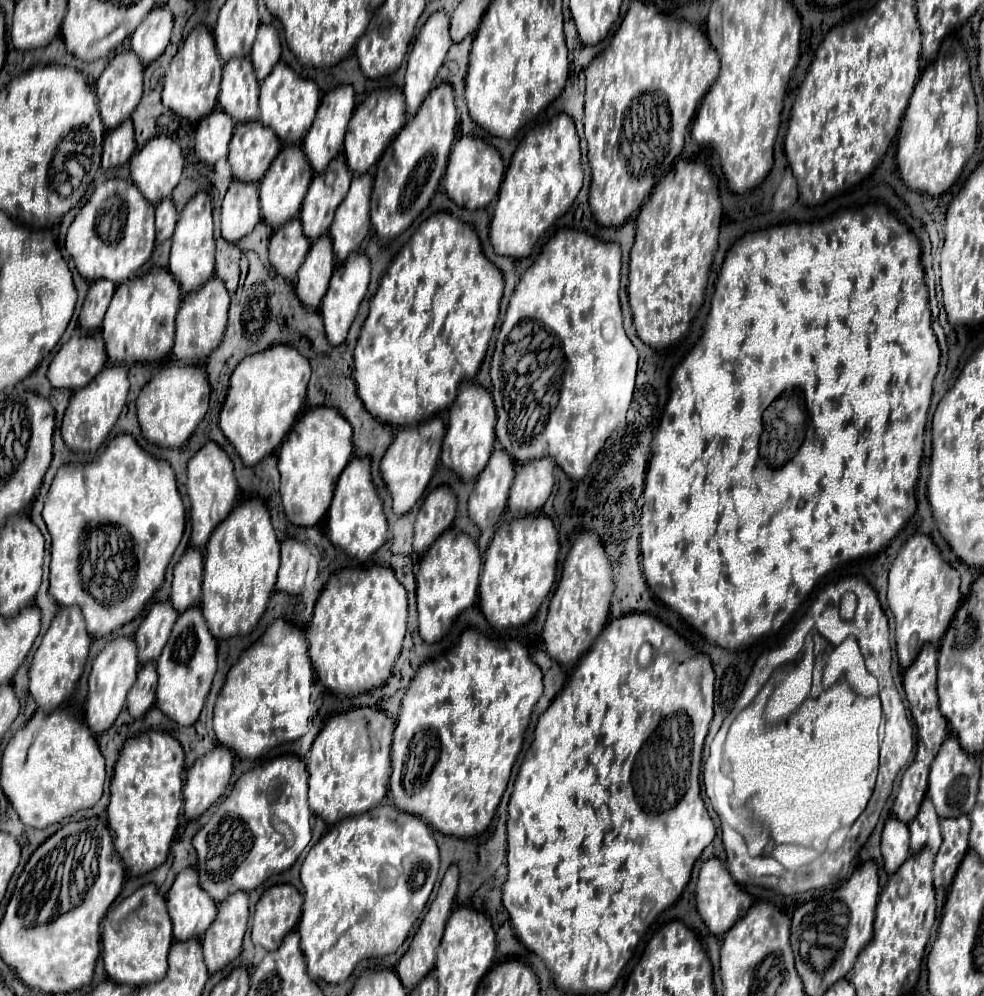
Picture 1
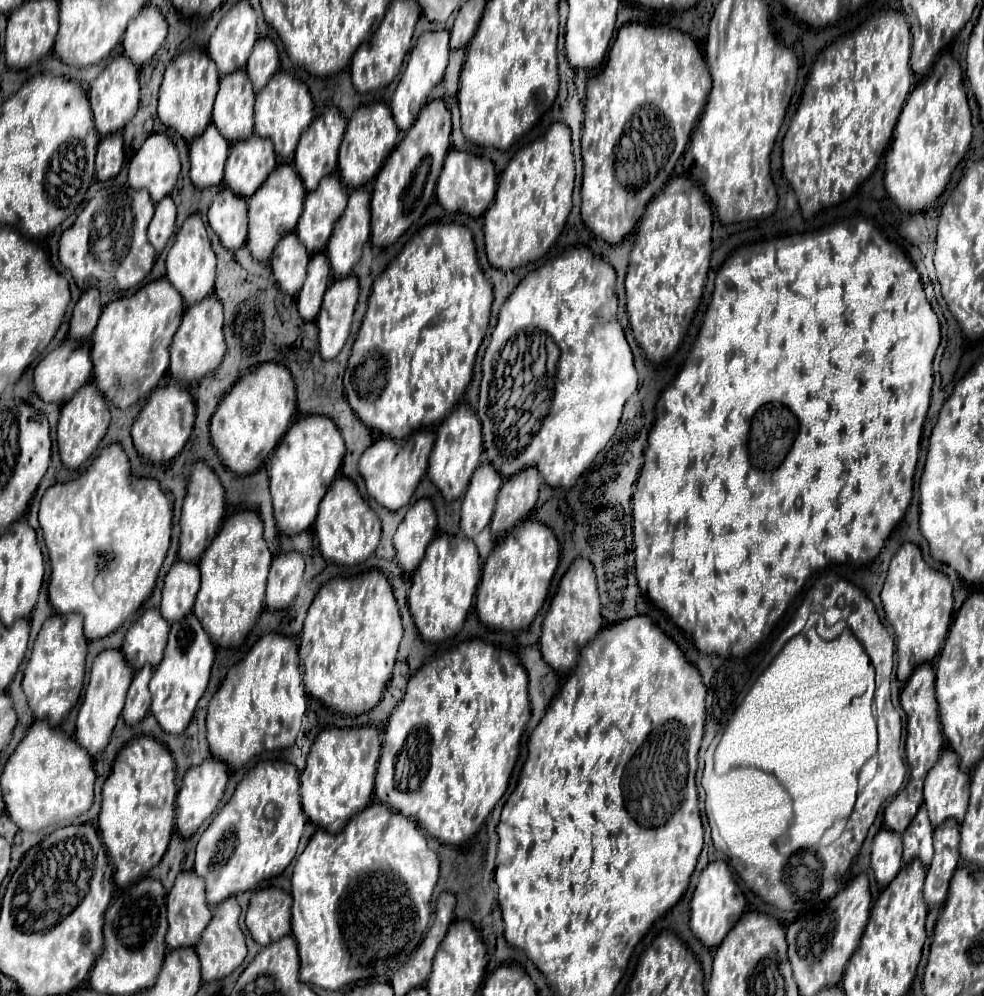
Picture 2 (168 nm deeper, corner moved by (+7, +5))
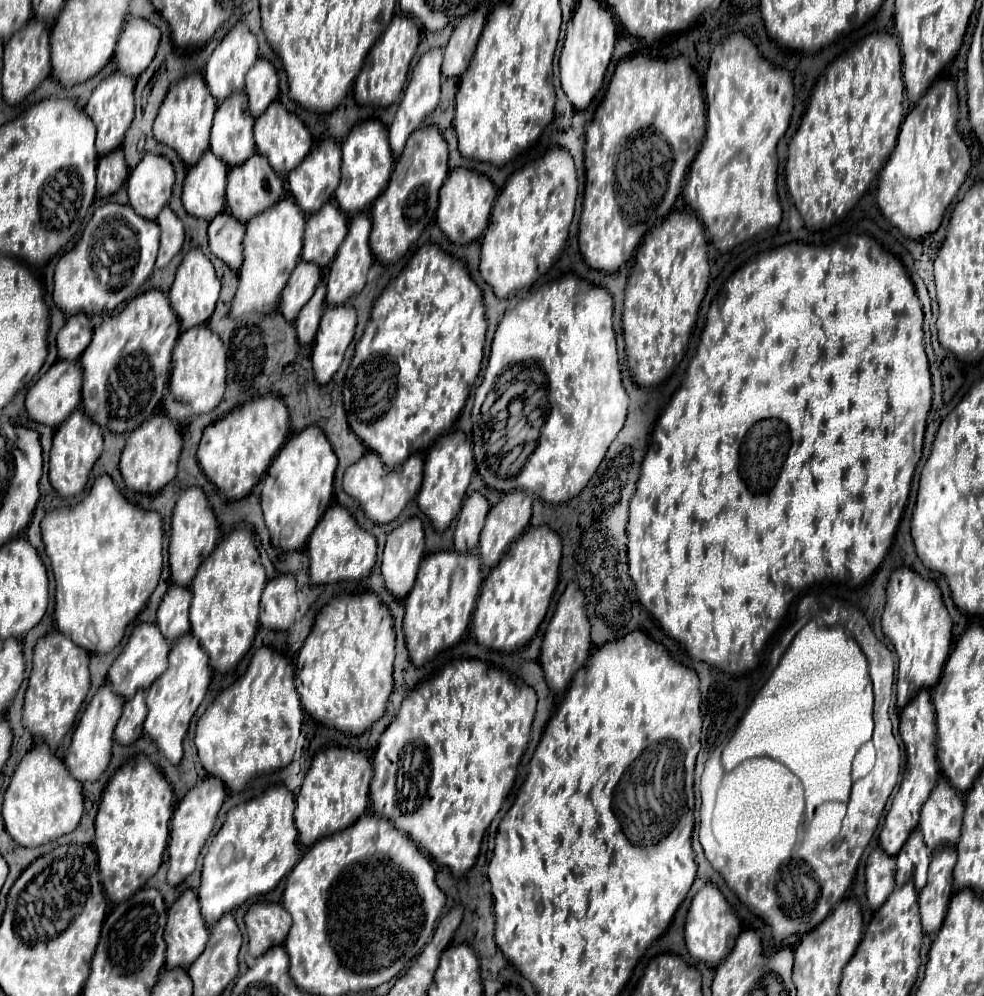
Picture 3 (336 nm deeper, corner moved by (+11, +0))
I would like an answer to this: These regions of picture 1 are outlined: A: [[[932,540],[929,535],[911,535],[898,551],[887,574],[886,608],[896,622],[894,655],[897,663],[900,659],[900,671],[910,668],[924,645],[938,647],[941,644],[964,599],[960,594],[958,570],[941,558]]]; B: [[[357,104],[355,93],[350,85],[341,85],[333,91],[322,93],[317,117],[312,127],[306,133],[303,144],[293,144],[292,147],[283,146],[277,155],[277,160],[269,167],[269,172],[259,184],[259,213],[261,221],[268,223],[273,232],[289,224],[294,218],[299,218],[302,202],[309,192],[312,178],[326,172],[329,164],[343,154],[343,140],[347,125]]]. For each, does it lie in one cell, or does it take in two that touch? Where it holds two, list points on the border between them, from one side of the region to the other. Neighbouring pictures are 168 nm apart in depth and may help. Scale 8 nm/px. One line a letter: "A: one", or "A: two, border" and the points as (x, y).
A: one
B: two, border (302, 145), (302, 154), (310, 170), (315, 175)

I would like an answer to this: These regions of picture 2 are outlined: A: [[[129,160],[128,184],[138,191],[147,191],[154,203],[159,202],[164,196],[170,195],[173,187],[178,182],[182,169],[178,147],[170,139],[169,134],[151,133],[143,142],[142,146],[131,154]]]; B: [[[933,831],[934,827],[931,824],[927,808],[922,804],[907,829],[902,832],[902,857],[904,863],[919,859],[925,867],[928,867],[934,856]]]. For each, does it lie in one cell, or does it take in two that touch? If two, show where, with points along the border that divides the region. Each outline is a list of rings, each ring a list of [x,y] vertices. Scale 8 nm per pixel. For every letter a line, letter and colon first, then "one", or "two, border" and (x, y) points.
A: one
B: one

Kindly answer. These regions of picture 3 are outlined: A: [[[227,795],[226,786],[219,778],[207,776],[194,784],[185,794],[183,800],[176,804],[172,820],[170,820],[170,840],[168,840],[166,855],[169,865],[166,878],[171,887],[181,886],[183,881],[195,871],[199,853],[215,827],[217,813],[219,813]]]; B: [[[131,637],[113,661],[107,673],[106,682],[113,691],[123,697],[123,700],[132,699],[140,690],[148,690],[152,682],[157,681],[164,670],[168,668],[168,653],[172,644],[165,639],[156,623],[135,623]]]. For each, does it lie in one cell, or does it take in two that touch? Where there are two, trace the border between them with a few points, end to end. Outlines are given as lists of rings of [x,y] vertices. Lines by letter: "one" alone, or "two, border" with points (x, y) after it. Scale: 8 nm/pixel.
A: one
B: one

